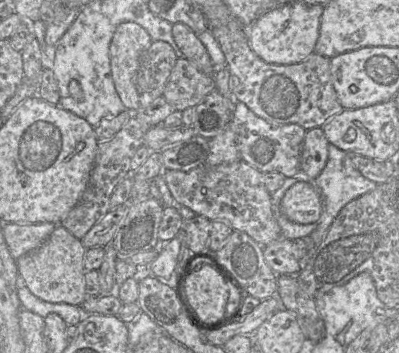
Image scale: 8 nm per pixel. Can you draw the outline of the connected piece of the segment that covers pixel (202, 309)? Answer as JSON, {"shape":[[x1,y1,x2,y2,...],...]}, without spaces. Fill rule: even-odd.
{"shape":[[202,265,186,280,185,294,199,317,214,323,226,312,230,297,228,285,215,269]]}

